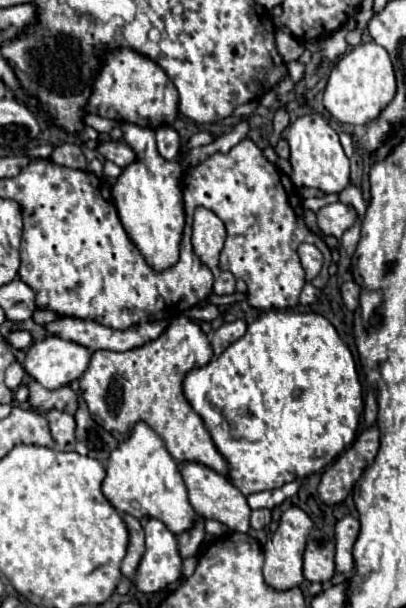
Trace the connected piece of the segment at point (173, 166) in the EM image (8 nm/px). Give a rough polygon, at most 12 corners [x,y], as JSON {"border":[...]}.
{"border":[[122,124],[136,160],[112,186],[146,262],[178,262],[182,168],[154,130]]}

